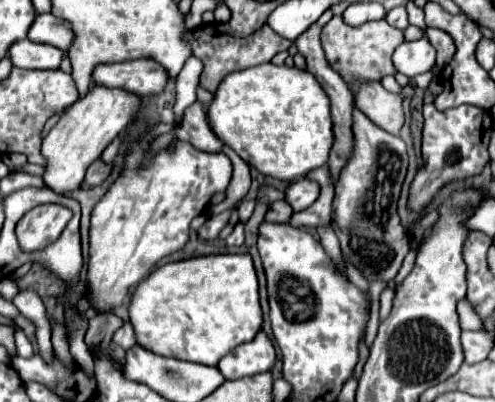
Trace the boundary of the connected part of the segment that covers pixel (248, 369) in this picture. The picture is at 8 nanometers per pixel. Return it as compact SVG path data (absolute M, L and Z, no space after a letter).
M259 331L253 341L247 341L227 353L217 367L225 375L225 379L239 379L271 371L275 357L277 353L271 339L265 335L265 331Z

